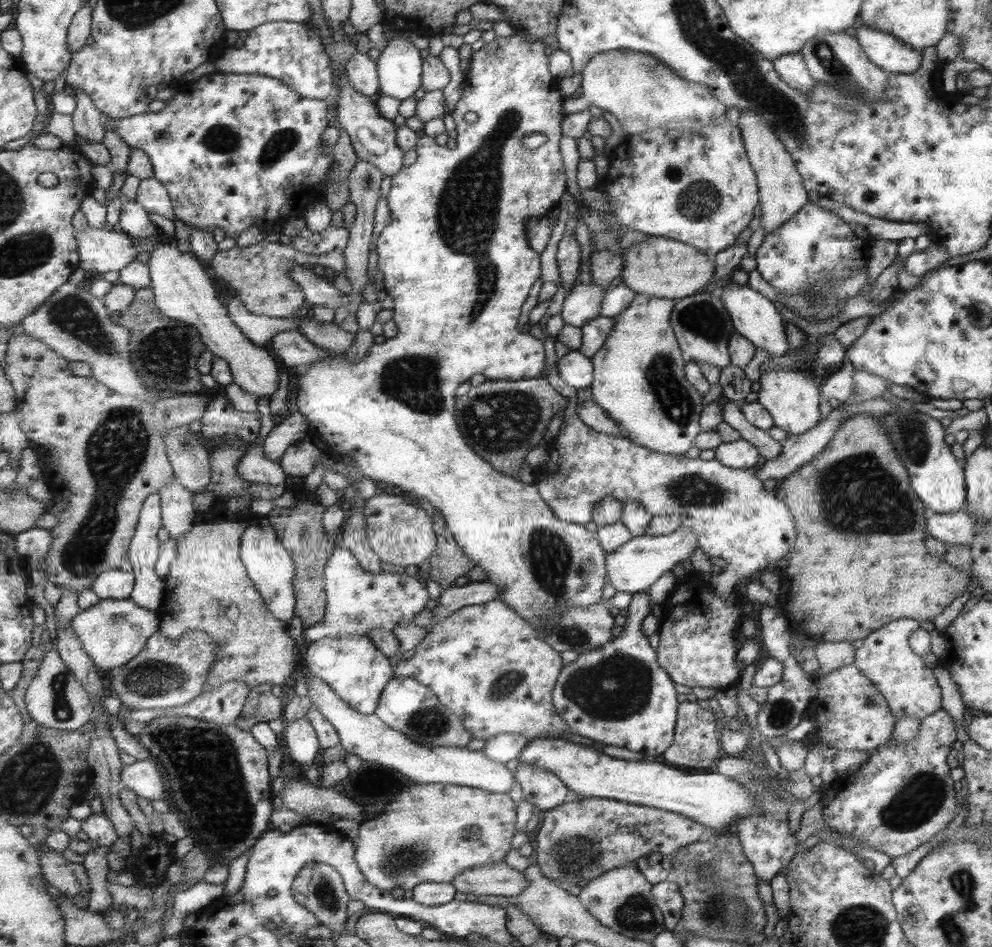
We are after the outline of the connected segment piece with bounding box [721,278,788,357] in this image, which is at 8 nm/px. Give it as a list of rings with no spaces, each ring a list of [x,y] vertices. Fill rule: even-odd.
[[[727,278],[722,286],[721,299],[732,316],[733,328],[746,340],[750,340],[755,350],[770,352],[774,354],[774,357],[784,355],[784,352],[788,350],[788,344],[786,344],[787,336],[784,336],[784,328],[782,328],[782,318],[767,297],[764,298],[760,292],[751,289],[748,285],[738,285]]]

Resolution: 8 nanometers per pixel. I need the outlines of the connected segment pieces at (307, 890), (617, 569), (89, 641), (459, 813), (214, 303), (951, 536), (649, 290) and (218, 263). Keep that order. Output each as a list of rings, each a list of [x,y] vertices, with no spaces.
[[[323,862],[307,864],[293,881],[293,894],[304,908],[316,915],[320,925],[327,926],[331,931],[344,928],[348,918],[347,906],[351,898],[345,889],[342,875],[338,874],[333,866]]]
[[[678,528],[667,535],[633,536],[606,557],[610,582],[618,592],[639,593],[649,589],[665,572],[674,570],[678,562],[688,560],[699,547],[698,535],[692,529]]]
[[[133,598],[102,599],[100,604],[80,611],[74,618],[73,625],[83,640],[88,654],[103,673],[108,674],[115,668],[132,662],[134,657],[141,653],[149,638],[161,628],[161,619],[158,612],[140,606]]]
[[[418,784],[418,786],[412,786],[408,790],[402,790],[398,795],[394,797],[390,805],[386,807],[385,811],[374,820],[366,821],[361,824],[358,831],[356,841],[357,846],[357,865],[362,870],[365,878],[373,884],[375,887],[382,889],[383,891],[391,891],[394,888],[403,888],[410,893],[415,886],[418,886],[425,882],[437,882],[437,883],[451,883],[457,874],[464,873],[466,869],[475,866],[482,866],[485,864],[494,864],[504,861],[510,868],[522,872],[530,863],[532,863],[532,857],[523,857],[518,850],[510,849],[510,838],[514,834],[514,822],[516,822],[516,804],[510,800],[510,796],[506,796],[506,793],[491,793],[490,791],[470,788],[469,786],[442,786],[442,784]]]
[[[160,242],[151,252],[147,266],[151,278],[150,287],[156,295],[157,306],[164,315],[194,326],[202,343],[206,344],[207,351],[229,364],[234,384],[250,394],[255,394],[257,398],[264,395],[270,400],[278,386],[278,364],[270,356],[270,351],[262,350],[262,347],[258,347],[242,334],[241,328],[222,304],[214,280],[204,264],[192,254]]]
[[[958,509],[934,513],[926,519],[928,534],[947,545],[971,545],[975,535],[975,521],[968,512]]]
[[[650,237],[639,244],[622,250],[624,270],[622,283],[635,293],[652,298],[681,299],[706,290],[715,282],[716,267],[712,256],[684,242],[664,237]]]
[[[262,240],[258,242],[258,244],[246,248],[236,245],[228,251],[217,250],[214,259],[210,261],[210,269],[216,279],[221,283],[226,283],[227,287],[235,292],[236,296],[242,301],[242,304],[252,314],[271,316],[272,318],[288,318],[296,314],[306,301],[302,287],[298,283],[292,282],[290,276],[288,276],[288,271],[290,271],[294,265],[302,265],[302,262],[304,262],[306,258],[314,258],[314,256],[308,256],[308,254],[304,253],[305,252],[297,251],[290,245],[286,246],[280,242],[276,243]]]

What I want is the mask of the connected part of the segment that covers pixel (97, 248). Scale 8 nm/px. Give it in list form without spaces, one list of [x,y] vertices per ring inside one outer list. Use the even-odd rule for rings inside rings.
[[[88,226],[88,229],[76,232],[81,246],[81,267],[84,271],[97,271],[98,273],[119,272],[136,261],[137,250],[134,240],[125,232],[115,232],[112,229],[98,229]]]

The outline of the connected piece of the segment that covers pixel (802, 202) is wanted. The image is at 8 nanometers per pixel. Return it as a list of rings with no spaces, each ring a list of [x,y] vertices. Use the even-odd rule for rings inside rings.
[[[741,110],[737,125],[741,127],[745,149],[749,161],[757,173],[758,186],[761,188],[761,227],[764,228],[766,234],[770,234],[770,232],[778,230],[778,226],[782,228],[790,217],[809,204],[809,194],[793,156],[768,121],[752,111]]]

